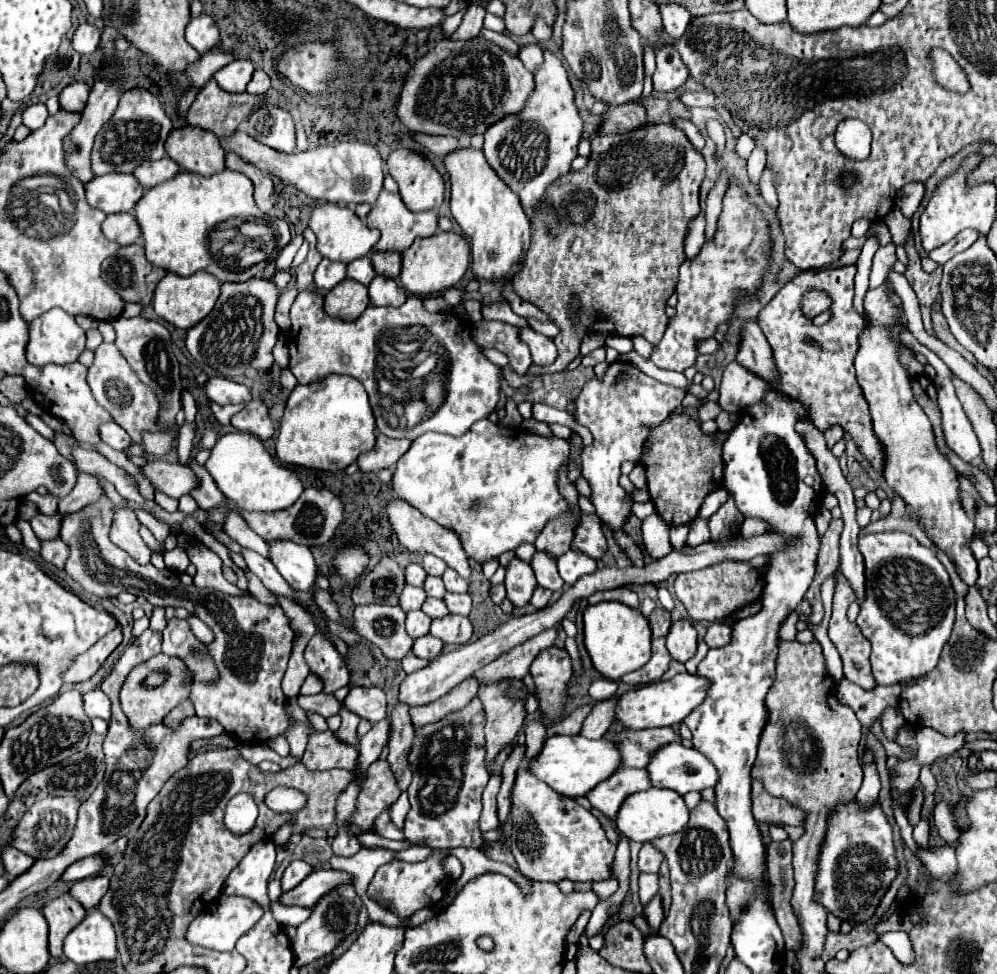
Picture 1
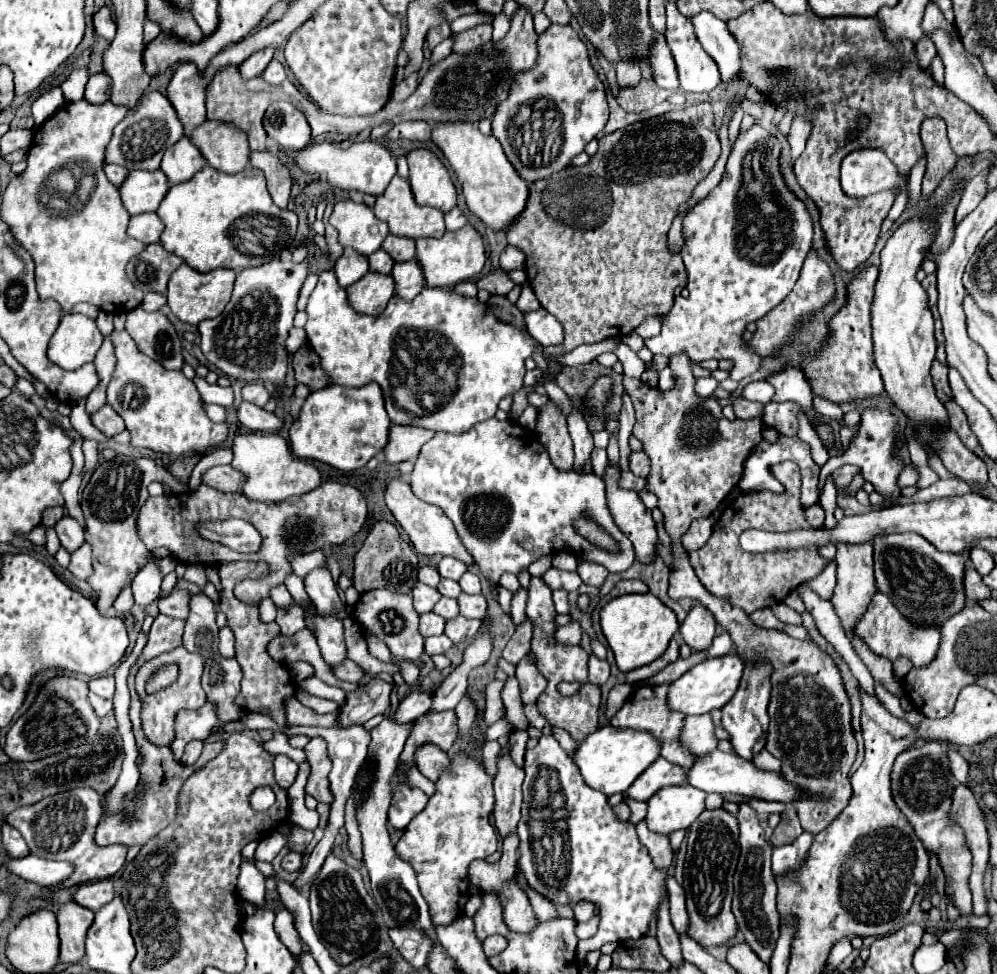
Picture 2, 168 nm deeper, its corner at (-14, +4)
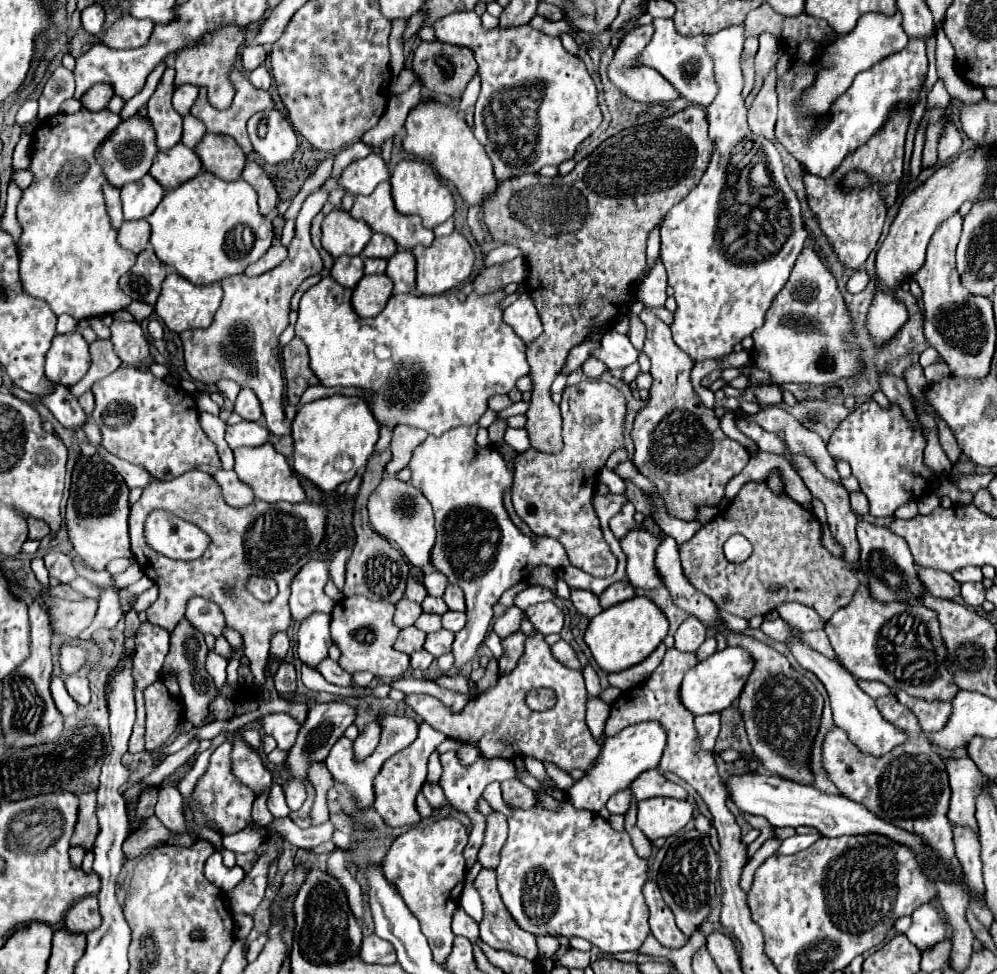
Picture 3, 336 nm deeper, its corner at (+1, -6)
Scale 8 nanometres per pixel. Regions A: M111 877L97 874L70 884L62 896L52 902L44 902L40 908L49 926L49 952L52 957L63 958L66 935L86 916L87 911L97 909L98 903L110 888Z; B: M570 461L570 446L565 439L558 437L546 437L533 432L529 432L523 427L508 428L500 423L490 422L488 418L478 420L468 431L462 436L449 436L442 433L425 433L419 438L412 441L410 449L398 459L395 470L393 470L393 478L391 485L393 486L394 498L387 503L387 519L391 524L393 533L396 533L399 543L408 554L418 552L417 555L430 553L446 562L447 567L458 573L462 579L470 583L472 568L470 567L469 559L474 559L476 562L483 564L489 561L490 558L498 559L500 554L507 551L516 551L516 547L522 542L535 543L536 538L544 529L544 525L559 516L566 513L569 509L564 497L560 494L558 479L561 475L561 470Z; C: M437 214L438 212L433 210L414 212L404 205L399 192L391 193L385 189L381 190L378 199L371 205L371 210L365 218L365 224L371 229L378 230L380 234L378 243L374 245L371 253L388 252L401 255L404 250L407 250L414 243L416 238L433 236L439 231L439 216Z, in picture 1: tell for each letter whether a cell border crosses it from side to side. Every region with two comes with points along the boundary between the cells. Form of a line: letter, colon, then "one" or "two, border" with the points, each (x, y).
A: two, border (66, 891), (75, 897), (87, 910)
B: two, border (394, 497), (404, 499), (428, 517), (450, 529), (458, 537), (463, 550), (469, 558)
C: one

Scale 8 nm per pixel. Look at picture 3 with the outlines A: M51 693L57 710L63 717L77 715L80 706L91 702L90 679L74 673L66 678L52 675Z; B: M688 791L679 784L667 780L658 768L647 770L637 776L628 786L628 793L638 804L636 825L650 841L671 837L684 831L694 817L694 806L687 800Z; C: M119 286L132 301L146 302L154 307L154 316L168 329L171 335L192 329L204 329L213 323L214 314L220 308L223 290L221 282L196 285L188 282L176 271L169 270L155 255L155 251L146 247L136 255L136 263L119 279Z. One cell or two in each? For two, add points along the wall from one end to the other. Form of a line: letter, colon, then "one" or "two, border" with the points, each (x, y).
A: two, border (64, 678), (64, 687), (80, 705)
B: two, border (686, 799), (655, 796), (641, 799), (638, 802)
C: two, border (169, 270), (161, 283), (153, 305)

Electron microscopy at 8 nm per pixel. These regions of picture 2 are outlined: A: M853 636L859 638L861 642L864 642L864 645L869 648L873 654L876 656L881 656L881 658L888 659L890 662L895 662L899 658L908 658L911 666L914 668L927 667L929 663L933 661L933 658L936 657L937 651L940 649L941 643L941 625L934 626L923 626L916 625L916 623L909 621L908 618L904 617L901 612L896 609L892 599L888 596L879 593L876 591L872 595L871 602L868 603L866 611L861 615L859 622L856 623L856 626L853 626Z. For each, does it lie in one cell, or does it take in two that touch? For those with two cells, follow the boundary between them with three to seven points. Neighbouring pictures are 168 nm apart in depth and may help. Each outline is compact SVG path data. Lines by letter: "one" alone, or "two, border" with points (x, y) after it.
A: one

